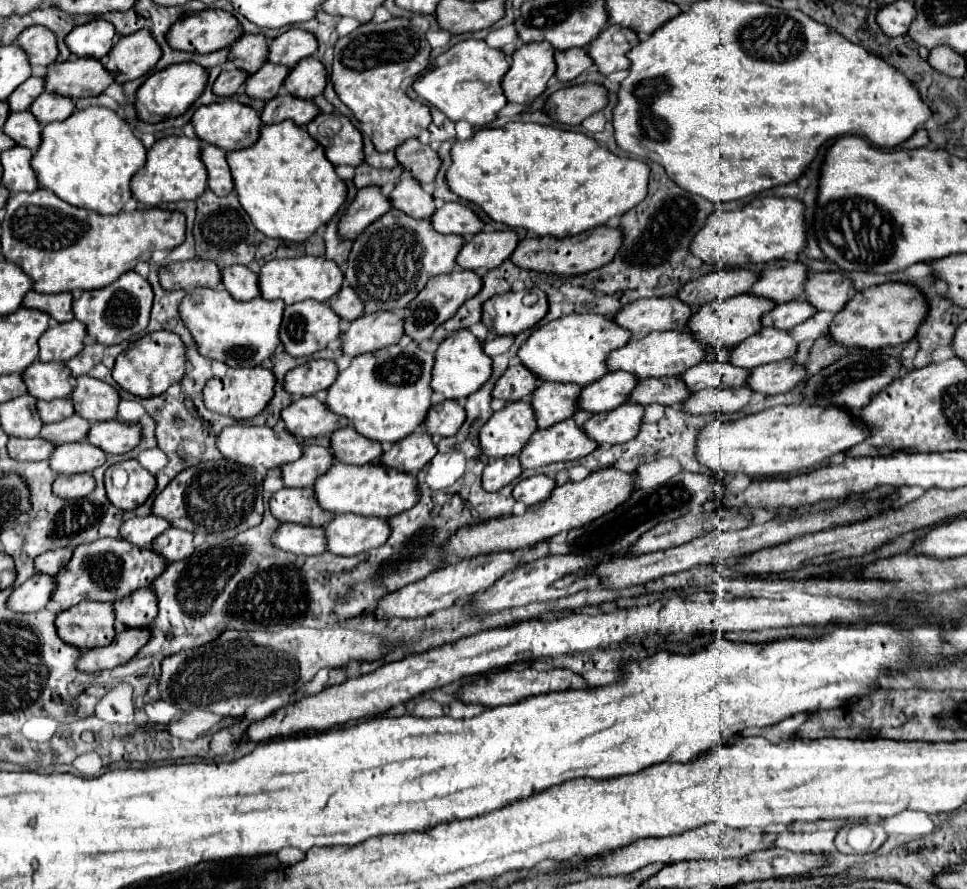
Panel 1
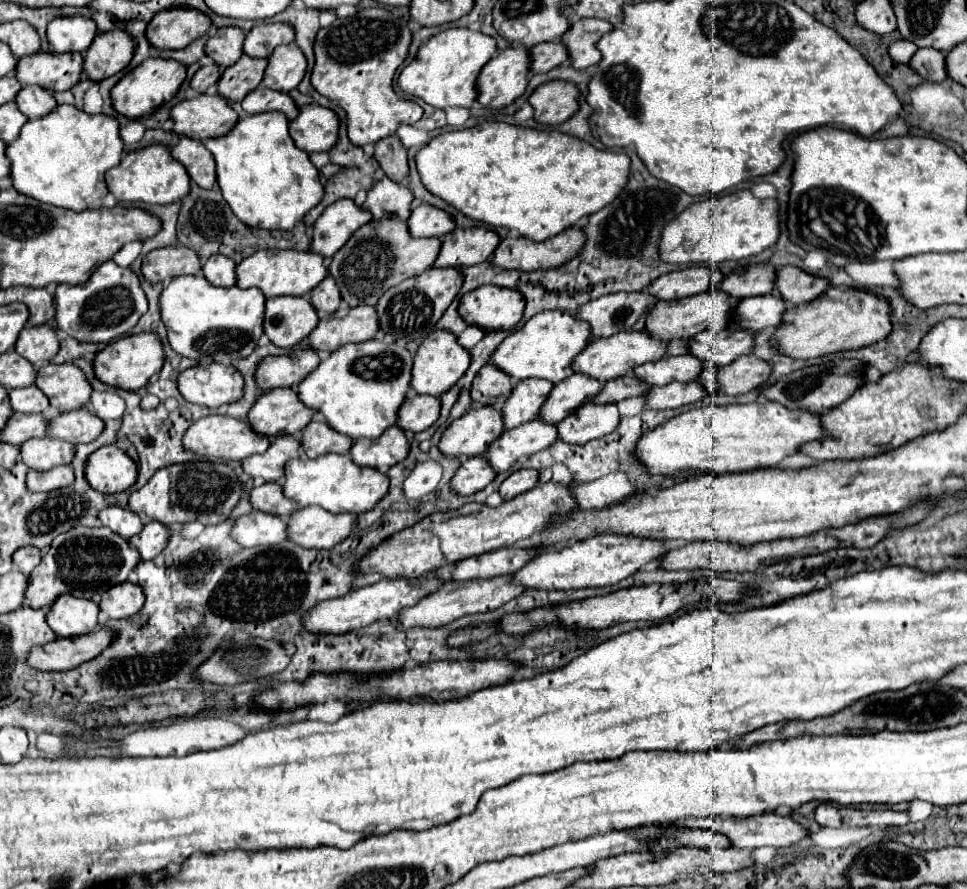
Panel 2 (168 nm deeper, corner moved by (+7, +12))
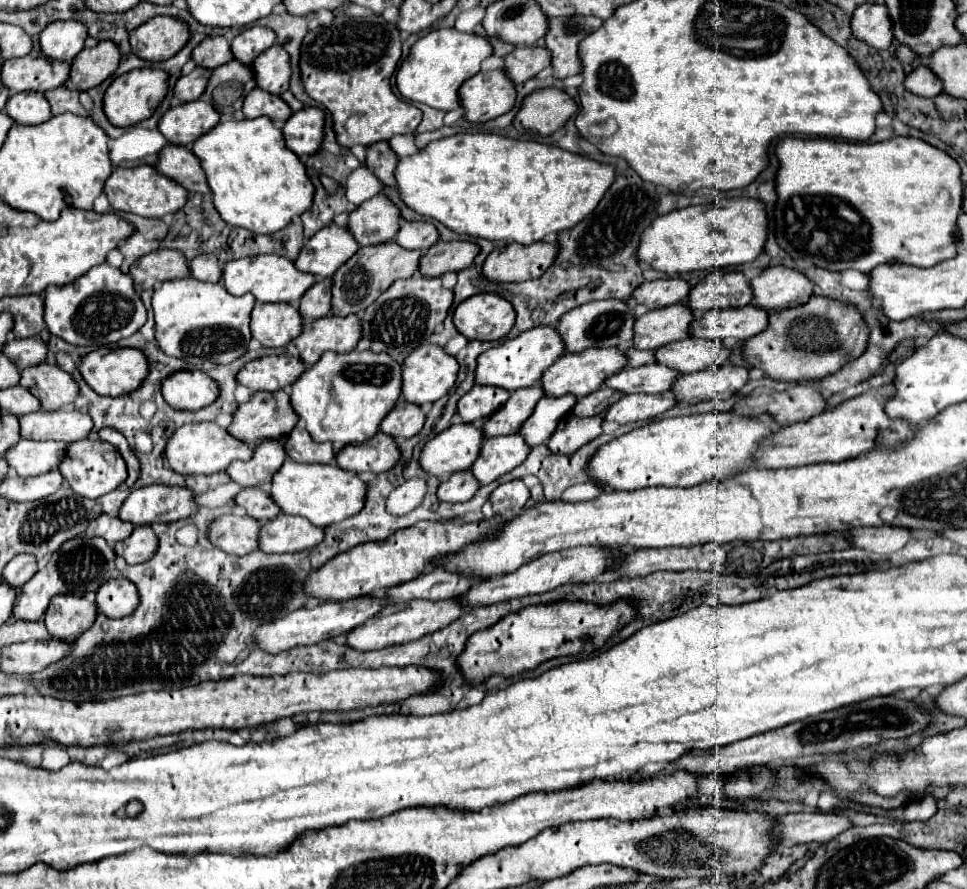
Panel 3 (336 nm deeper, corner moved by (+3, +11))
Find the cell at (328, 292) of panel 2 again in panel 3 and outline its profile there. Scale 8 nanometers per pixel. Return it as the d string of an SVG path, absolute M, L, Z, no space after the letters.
M321 279L305 291L299 301L299 313L305 319L321 319L331 311L331 279Z

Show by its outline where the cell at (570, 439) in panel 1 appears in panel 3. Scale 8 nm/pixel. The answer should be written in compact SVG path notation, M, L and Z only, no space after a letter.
M517 433L507 437L491 437L491 439L485 439L483 449L479 451L479 457L469 471L479 481L479 485L489 485L497 477L521 465L527 453L529 453L529 447L523 441L523 437L519 437Z

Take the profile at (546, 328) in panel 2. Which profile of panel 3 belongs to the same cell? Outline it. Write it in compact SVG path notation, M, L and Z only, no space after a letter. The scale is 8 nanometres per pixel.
M535 327L527 333L517 335L515 339L507 339L505 343L487 349L477 357L475 369L475 385L491 385L501 387L505 391L517 391L523 387L533 387L539 383L539 377L547 367L551 367L563 355L563 341L553 327Z

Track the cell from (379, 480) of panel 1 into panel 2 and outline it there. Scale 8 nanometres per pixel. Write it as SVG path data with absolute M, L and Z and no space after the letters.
M323 454L319 458L295 458L289 460L285 466L285 482L283 492L295 500L299 506L323 506L325 510L339 514L363 514L375 508L387 494L389 494L389 478L387 474L359 466L351 460L349 454Z

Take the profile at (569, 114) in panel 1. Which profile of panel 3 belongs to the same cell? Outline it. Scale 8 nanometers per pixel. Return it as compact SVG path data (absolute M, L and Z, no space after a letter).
M555 87L539 89L523 99L513 125L517 131L535 131L539 135L551 135L561 129L561 125L575 111L577 105L567 93Z

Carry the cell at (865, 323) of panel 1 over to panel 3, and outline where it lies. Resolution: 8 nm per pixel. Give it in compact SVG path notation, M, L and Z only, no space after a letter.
M811 295L803 305L771 311L767 329L745 341L743 359L773 381L803 383L833 375L849 359L859 357L865 347L867 325L863 325L863 317L859 317L855 307Z

